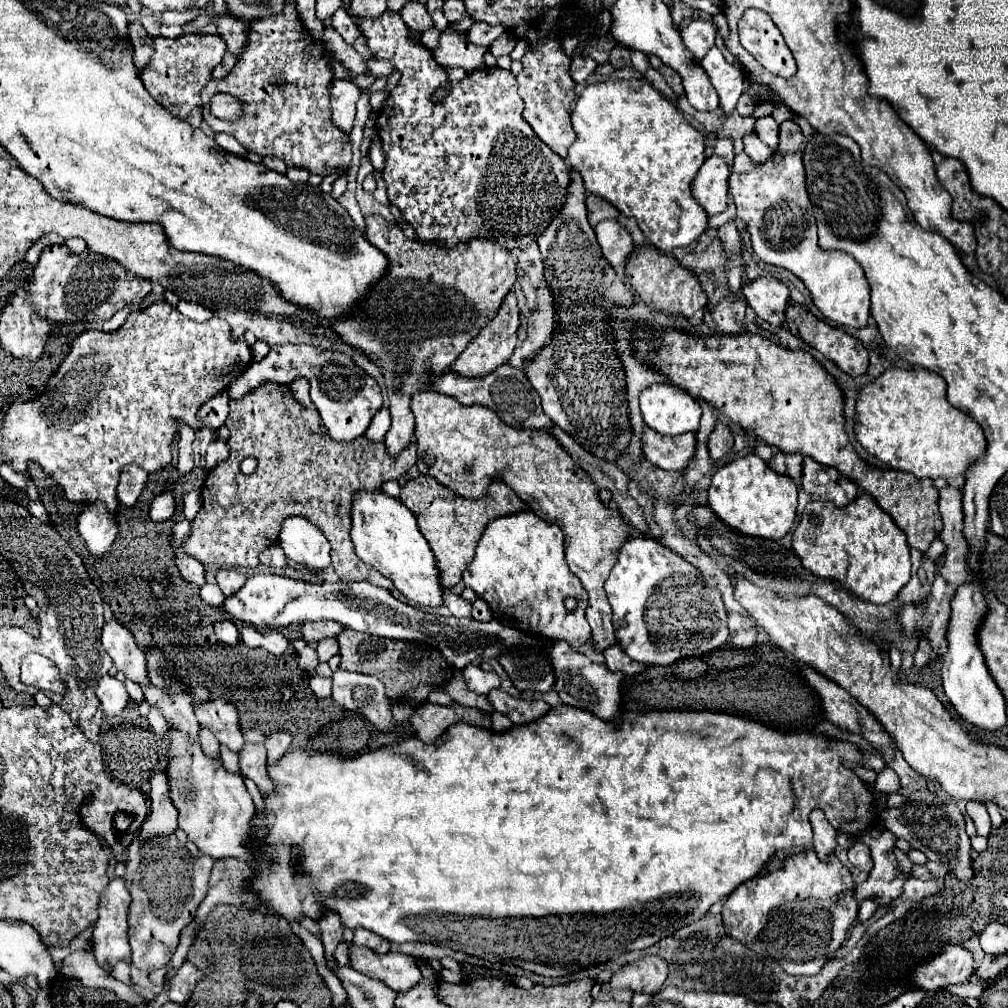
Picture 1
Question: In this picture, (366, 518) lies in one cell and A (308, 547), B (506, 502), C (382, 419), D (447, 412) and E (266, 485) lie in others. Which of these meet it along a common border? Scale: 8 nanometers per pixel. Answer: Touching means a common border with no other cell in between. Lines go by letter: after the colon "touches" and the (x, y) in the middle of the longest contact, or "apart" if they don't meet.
A: apart
B: touches (425, 540)
C: apart
D: apart
E: touches (353, 543)

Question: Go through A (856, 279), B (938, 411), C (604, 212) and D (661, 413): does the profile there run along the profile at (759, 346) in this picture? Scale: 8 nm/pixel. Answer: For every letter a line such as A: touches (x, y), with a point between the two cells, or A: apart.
A: apart
B: touches (914, 474)
C: apart
D: touches (683, 388)

